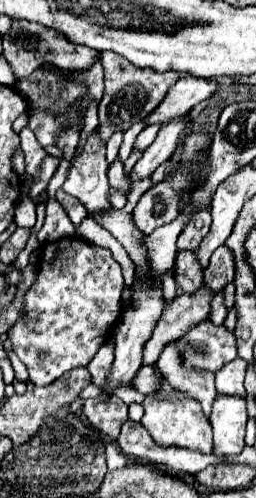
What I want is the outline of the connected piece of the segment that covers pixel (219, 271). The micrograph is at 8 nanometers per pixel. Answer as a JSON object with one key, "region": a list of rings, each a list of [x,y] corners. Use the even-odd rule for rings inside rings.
{"region":[[[227,245],[217,247],[217,251],[211,255],[211,261],[205,269],[203,281],[211,285],[213,291],[223,289],[227,283],[231,283],[235,277],[235,259],[233,251]]]}

